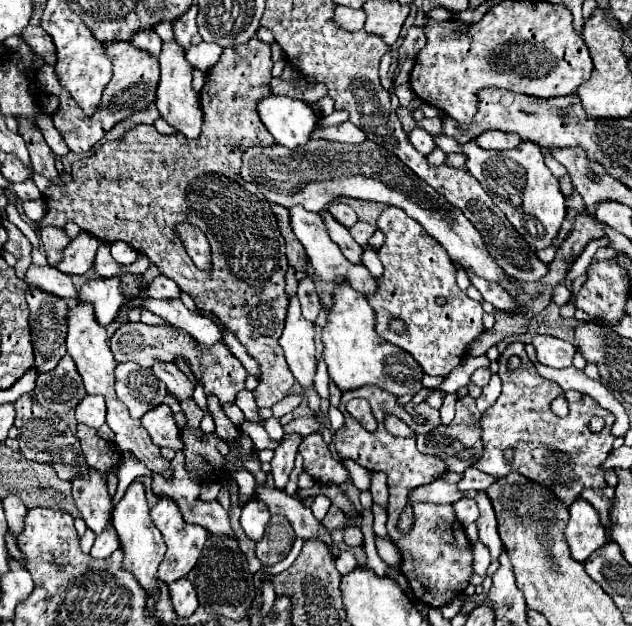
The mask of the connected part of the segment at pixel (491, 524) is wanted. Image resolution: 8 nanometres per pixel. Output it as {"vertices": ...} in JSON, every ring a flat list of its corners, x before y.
{"vertices":[[480,491,480,493,474,497,474,501,478,503,478,509,480,509,480,519,476,521,480,541,490,549,492,559,498,559,498,557,500,557,500,549,502,549,502,541,500,541,500,537,498,537,496,515,494,515,492,503,490,503,486,491]]}

